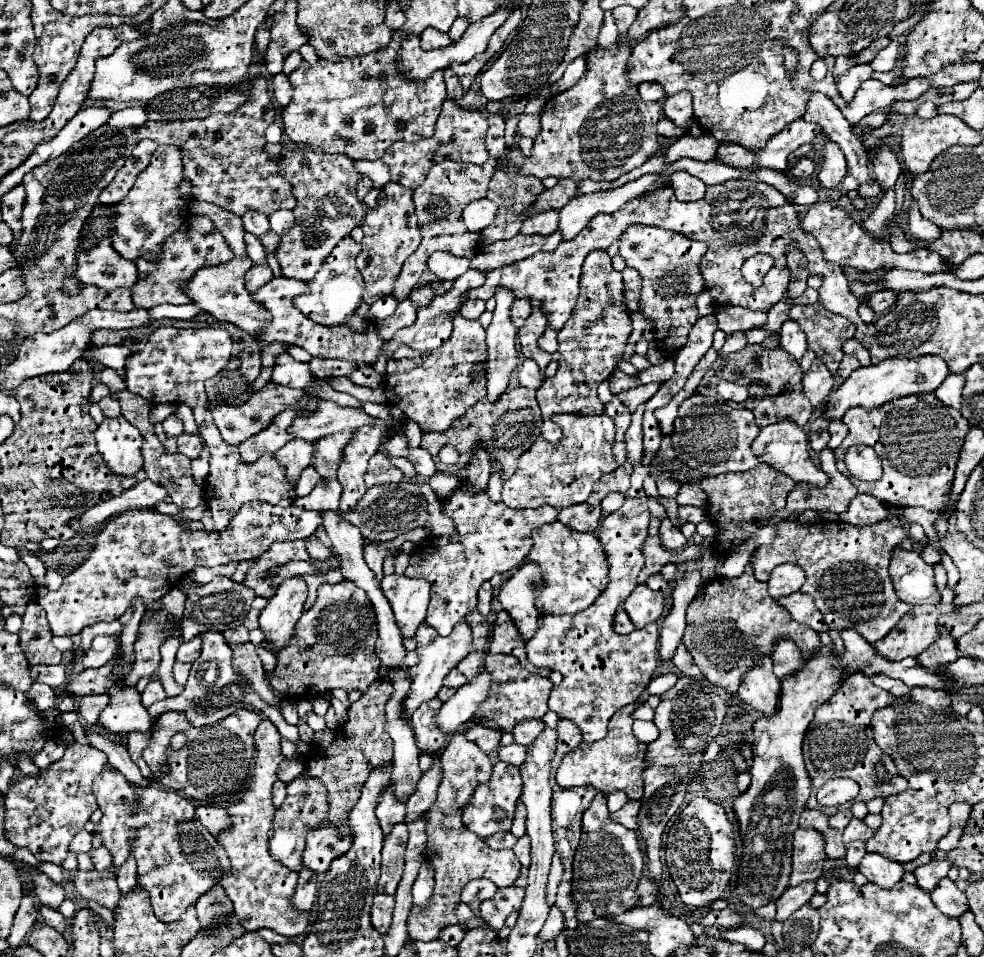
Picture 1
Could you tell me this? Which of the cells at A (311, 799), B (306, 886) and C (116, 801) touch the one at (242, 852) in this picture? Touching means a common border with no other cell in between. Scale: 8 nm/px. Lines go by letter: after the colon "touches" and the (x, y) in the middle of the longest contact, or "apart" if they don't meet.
A: touches (269, 848)
B: touches (294, 894)
C: touches (227, 858)

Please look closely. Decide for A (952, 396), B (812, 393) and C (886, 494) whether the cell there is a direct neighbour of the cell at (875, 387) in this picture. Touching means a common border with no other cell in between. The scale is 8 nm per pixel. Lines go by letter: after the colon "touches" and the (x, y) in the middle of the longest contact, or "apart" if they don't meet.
A: touches (941, 382)
B: touches (826, 399)
C: touches (885, 403)

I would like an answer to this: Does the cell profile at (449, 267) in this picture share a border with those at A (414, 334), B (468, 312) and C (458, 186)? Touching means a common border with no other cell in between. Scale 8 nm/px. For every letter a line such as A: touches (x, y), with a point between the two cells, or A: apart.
A: touches (460, 275)
B: apart
C: touches (447, 253)

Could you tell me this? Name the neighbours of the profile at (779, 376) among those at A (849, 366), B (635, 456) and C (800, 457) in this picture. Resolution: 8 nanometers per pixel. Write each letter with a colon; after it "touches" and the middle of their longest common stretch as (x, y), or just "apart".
A: apart
B: apart
C: touches (783, 420)

